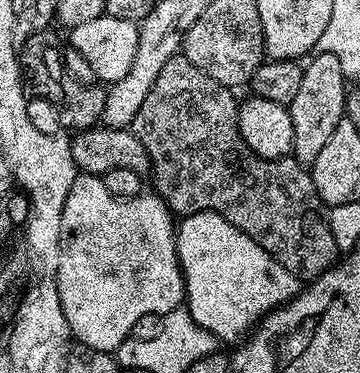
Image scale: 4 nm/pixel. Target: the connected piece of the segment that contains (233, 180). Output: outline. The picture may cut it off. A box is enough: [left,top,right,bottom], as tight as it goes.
[130,54,338,278]

